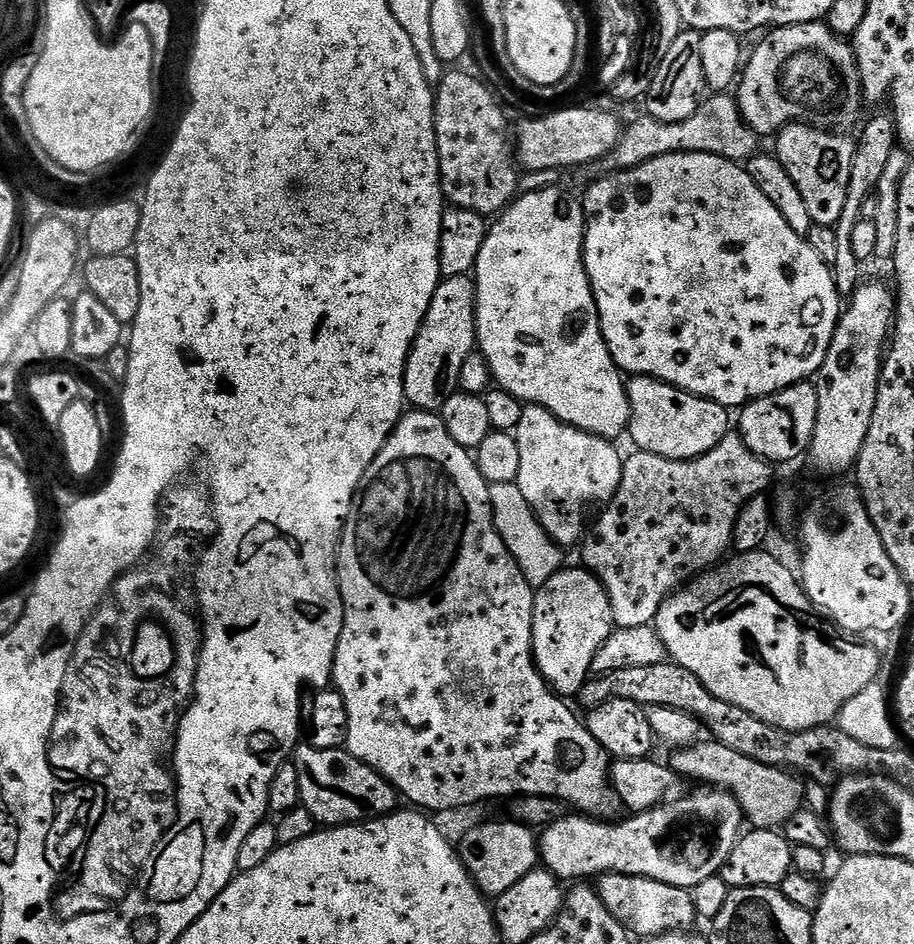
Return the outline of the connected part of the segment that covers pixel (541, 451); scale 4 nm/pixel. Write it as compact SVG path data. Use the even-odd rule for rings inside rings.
M535 406L525 407L524 417L522 422L518 422L514 435L518 442L518 454L522 454L515 484L524 489L526 502L532 505L532 512L557 544L579 545L590 524L588 504L607 505L618 490L622 455L618 449L612 448L616 447L613 441L601 440L589 432L579 432L574 426L563 424L557 416L550 414L550 410Z

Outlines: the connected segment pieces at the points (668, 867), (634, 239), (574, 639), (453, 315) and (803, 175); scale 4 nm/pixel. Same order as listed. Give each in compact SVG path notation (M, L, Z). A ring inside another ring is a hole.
M700 786L697 789L697 792L692 792L681 800L668 798L645 812L628 814L625 820L617 819L615 822L608 818L565 814L558 822L547 825L539 837L543 867L555 874L561 882L584 882L589 878L599 878L604 873L617 872L620 875L656 879L658 882L669 883L670 886L691 890L698 886L698 882L719 873L726 858L730 858L730 850L734 850L741 838L740 823L743 825L746 820L740 803L732 797L731 792L711 786Z
M679 152L608 175L612 176L602 177L582 196L586 221L584 269L592 284L604 341L621 373L653 376L681 388L683 392L718 402L729 410L739 410L751 400L811 381L819 373L842 311L842 297L836 288L833 269L818 256L801 233L788 225L778 206L758 190L750 174L739 163L724 160L711 152Z
M583 566L554 573L536 592L532 653L536 669L561 698L576 698L590 679L594 654L614 631L610 598L604 583Z
M471 275L441 279L404 367L404 398L413 409L439 413L457 391L463 363L477 347L476 282Z
M797 122L781 128L775 137L777 140L774 155L782 162L782 166L790 174L790 178L794 178L794 186L798 186L798 194L802 194L802 200L806 202L806 210L810 210L813 225L834 226L842 216L843 207L846 205L847 190L850 186L852 159L856 150L853 137L848 136L851 135Z

